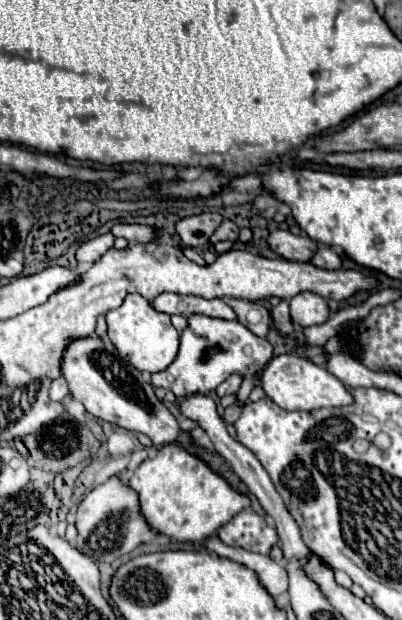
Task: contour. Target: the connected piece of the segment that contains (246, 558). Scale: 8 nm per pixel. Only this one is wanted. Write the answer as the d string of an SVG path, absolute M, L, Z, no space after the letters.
M212 537L208 539L206 549L214 551L220 557L242 563L242 565L250 567L252 571L256 571L262 585L268 589L268 593L272 597L278 597L280 593L284 593L288 589L288 573L286 573L286 569L282 565L278 565L276 561L272 561L270 557L266 557L266 555L246 551L242 547L228 547L220 539L212 539Z

